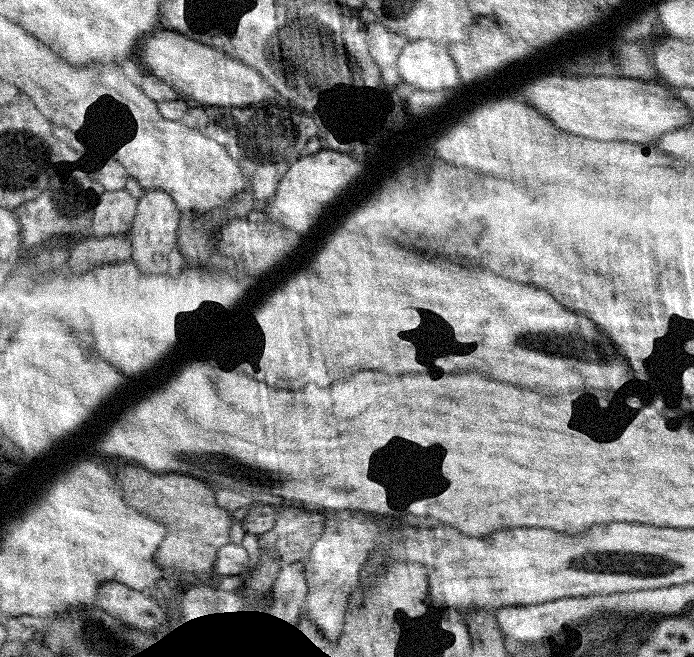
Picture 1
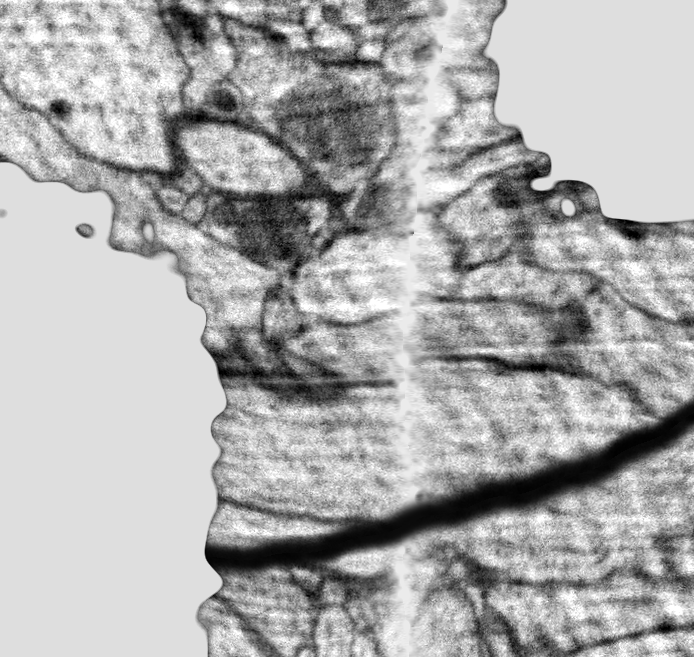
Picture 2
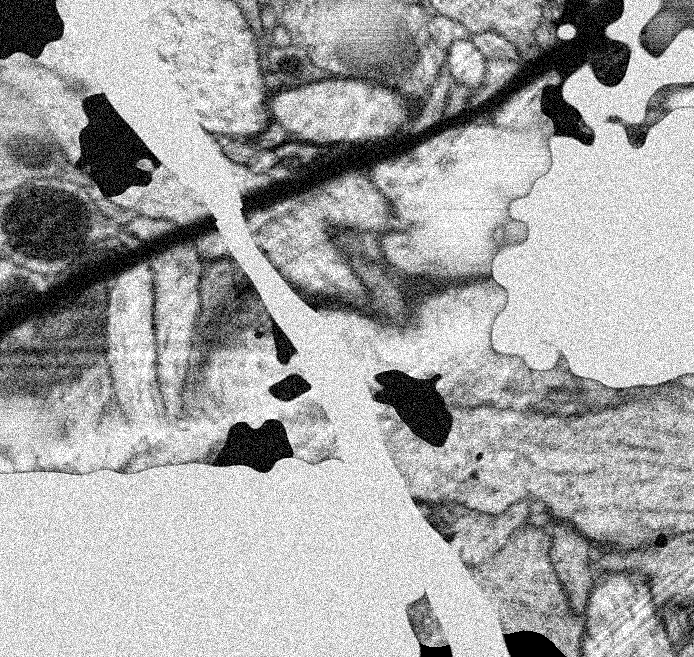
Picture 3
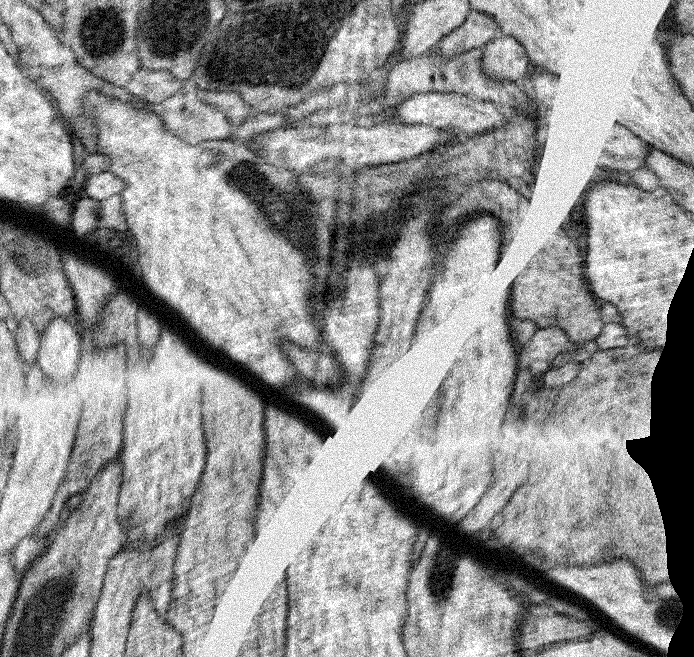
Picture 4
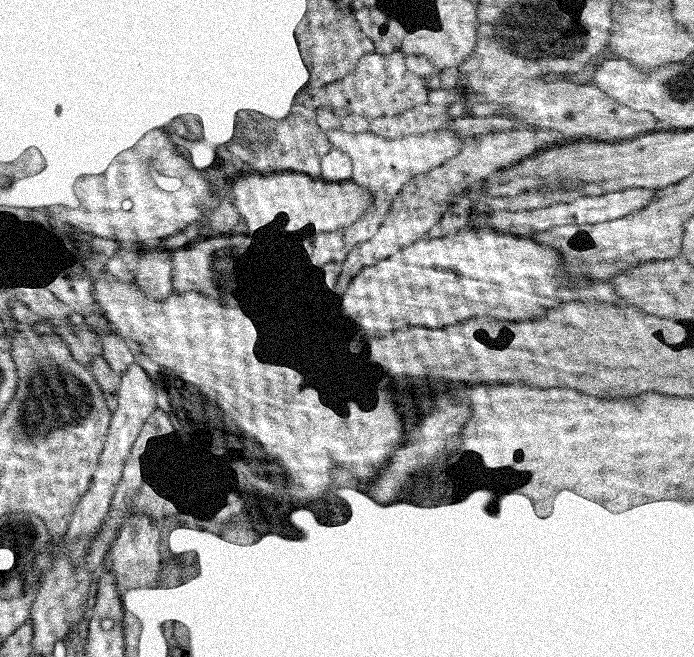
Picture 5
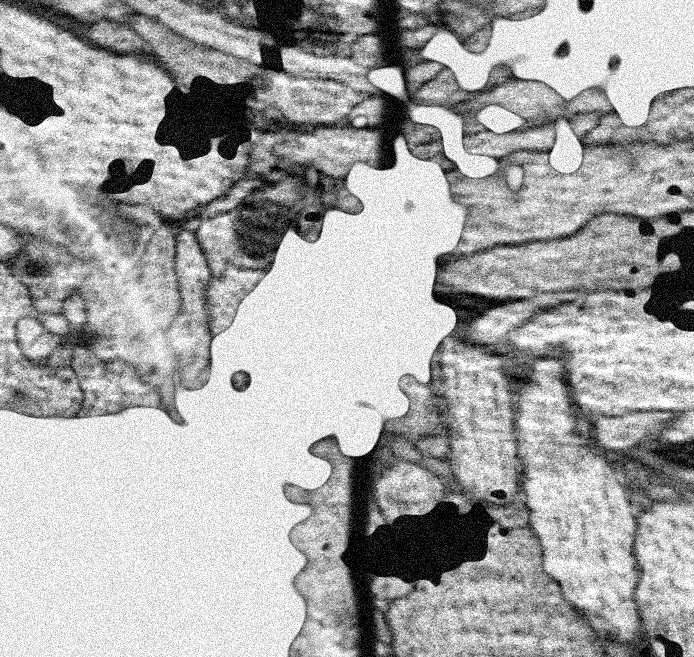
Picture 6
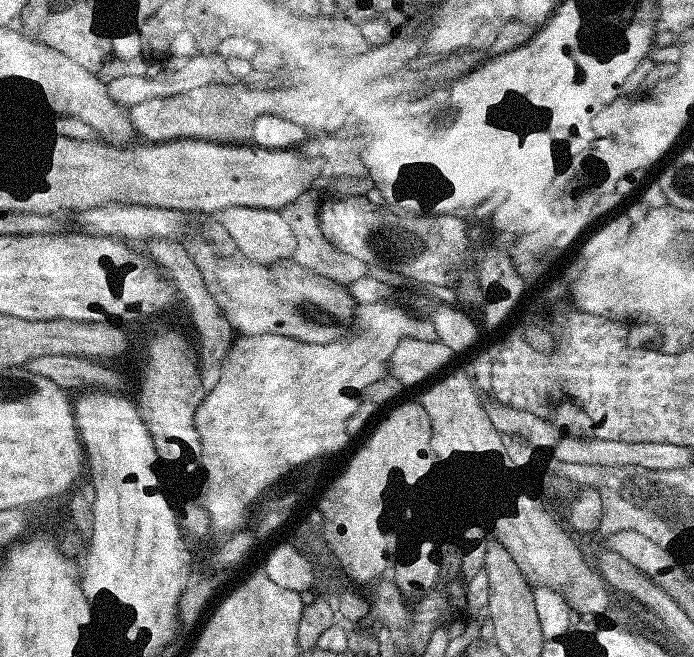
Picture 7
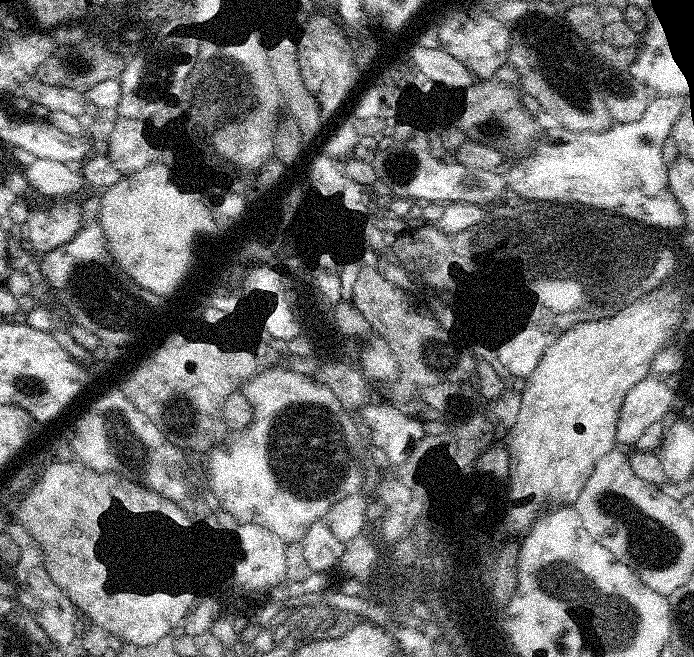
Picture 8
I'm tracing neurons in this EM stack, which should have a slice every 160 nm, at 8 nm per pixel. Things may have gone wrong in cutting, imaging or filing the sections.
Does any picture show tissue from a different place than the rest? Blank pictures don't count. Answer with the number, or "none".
8

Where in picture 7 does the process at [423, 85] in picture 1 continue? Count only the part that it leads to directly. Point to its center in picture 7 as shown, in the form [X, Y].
[270, 132]

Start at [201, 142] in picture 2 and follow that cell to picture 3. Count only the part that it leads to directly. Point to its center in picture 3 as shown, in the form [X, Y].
[323, 112]

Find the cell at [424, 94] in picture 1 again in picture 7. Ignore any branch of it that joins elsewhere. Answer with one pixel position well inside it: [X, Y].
[313, 252]

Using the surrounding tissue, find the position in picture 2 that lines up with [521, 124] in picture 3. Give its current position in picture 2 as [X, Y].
[496, 210]

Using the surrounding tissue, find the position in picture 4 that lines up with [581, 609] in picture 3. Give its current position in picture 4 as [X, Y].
[594, 566]

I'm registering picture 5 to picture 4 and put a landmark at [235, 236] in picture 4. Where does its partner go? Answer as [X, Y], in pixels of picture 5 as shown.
[219, 374]

